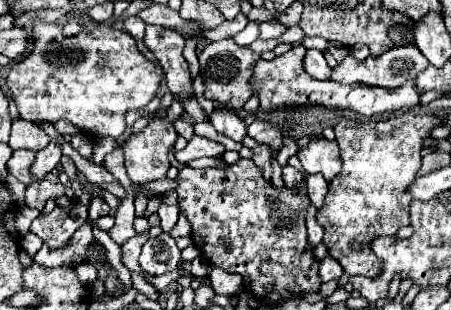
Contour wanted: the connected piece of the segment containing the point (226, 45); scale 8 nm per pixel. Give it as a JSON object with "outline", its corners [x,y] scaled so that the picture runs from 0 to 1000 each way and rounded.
{"outline":[[[488,126],[457,145],[439,171],[439,190],[443,190],[443,248],[452,261],[452,313],[483,339],[514,345],[514,358],[537,352],[559,300],[550,261],[559,248],[563,203],[576,190],[576,177],[559,171],[550,152],[523,145],[514,126]]]}

